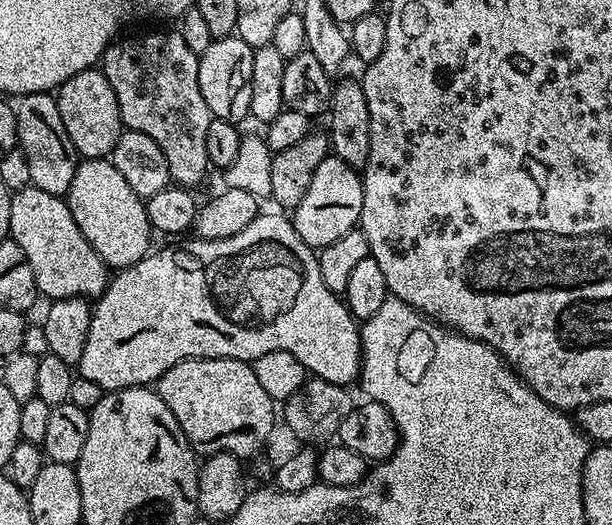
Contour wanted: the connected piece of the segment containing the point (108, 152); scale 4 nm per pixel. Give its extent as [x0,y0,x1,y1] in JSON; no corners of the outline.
[56,68,123,159]

